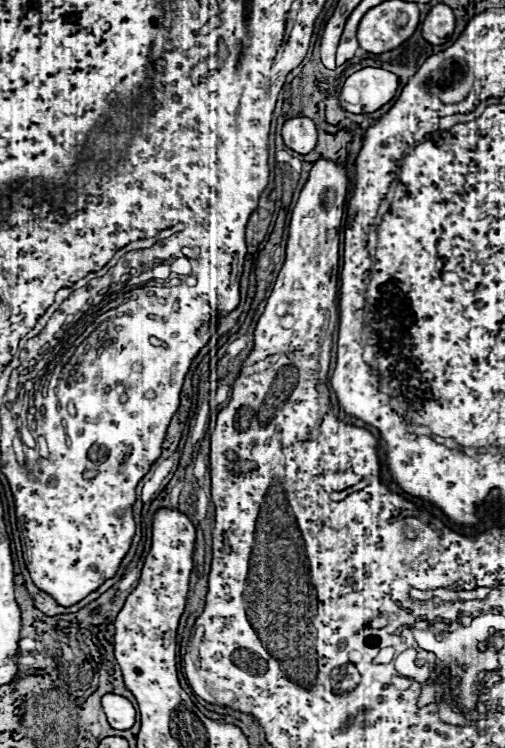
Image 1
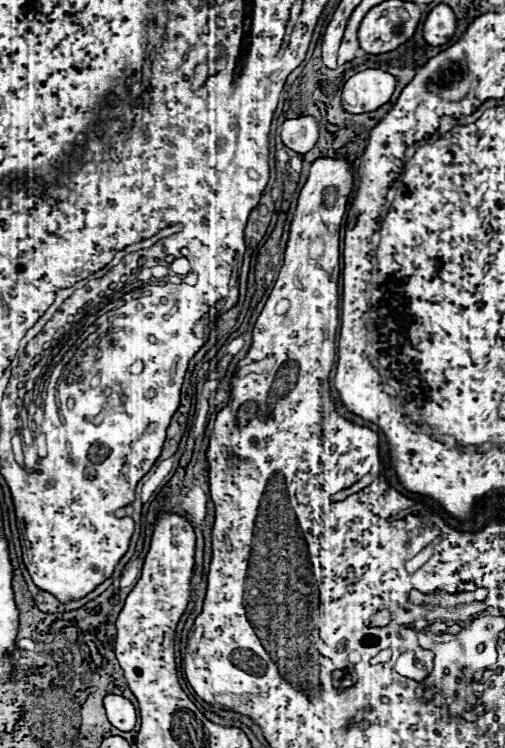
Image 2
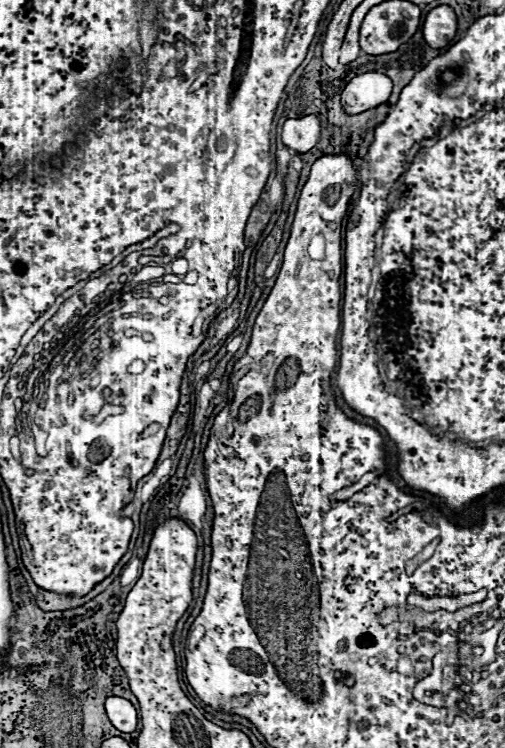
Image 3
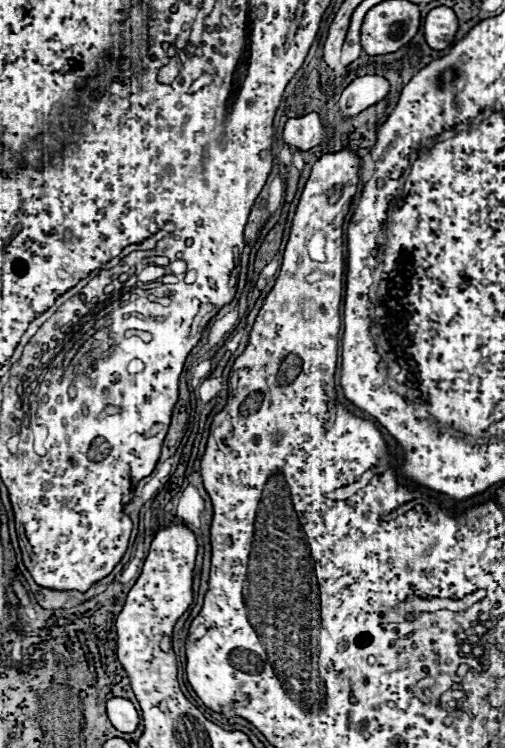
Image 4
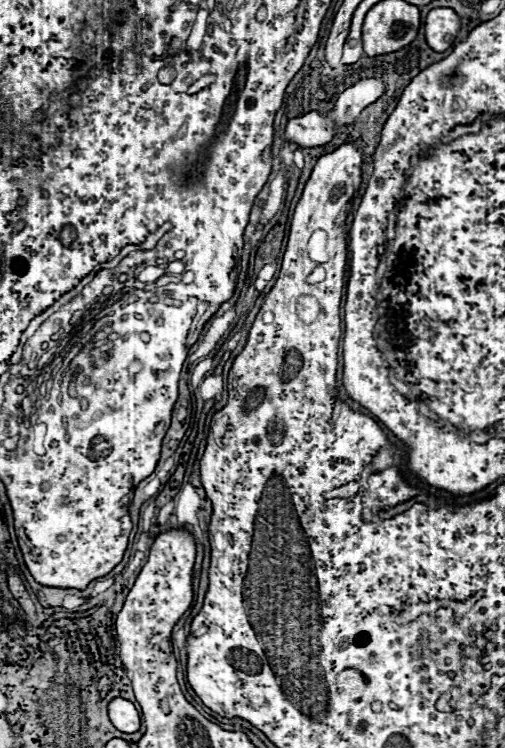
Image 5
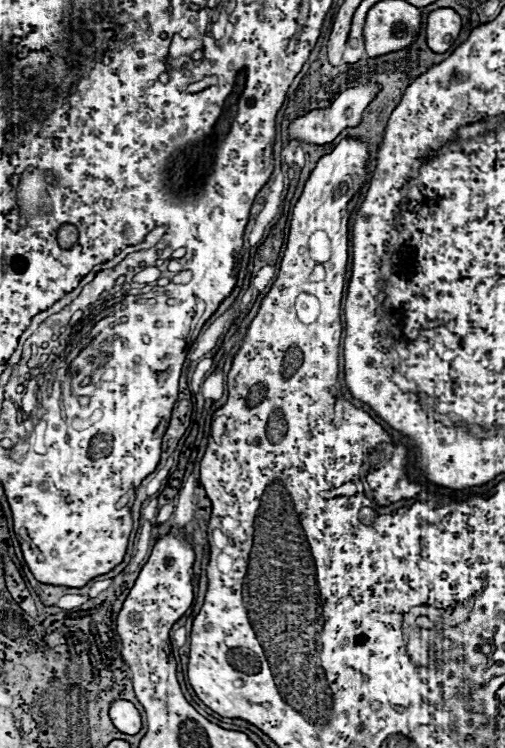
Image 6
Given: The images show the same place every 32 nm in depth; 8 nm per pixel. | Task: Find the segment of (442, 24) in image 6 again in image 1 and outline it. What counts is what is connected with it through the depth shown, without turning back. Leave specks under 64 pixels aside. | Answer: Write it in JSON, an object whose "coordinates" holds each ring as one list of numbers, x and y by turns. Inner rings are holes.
{"coordinates":[[436,4,426,20,422,22,422,36,438,46,438,44,444,44,448,42,448,38,452,36,454,32,454,26,456,26,456,20,454,20,454,14,452,14,452,8,446,6,446,4]]}

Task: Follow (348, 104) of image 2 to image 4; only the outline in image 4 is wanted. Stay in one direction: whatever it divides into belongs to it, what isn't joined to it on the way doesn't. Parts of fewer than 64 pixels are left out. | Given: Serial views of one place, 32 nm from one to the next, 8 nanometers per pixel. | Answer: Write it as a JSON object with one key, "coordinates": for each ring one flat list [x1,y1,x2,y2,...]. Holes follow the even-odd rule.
{"coordinates":[[362,76,356,78,344,92,342,102,338,102,338,112,344,118,354,118,368,106,374,106,388,94,388,80,382,76]]}

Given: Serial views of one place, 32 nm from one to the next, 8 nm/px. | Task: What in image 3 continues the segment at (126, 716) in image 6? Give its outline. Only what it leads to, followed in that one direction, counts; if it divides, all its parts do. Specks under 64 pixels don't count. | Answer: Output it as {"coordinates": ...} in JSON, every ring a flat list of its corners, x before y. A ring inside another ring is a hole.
{"coordinates":[[120,696,106,698,106,714,108,714,110,722,114,724,114,728,118,728,120,732,134,732,136,730,138,714,136,714,136,708,132,706,130,700,120,698]]}

